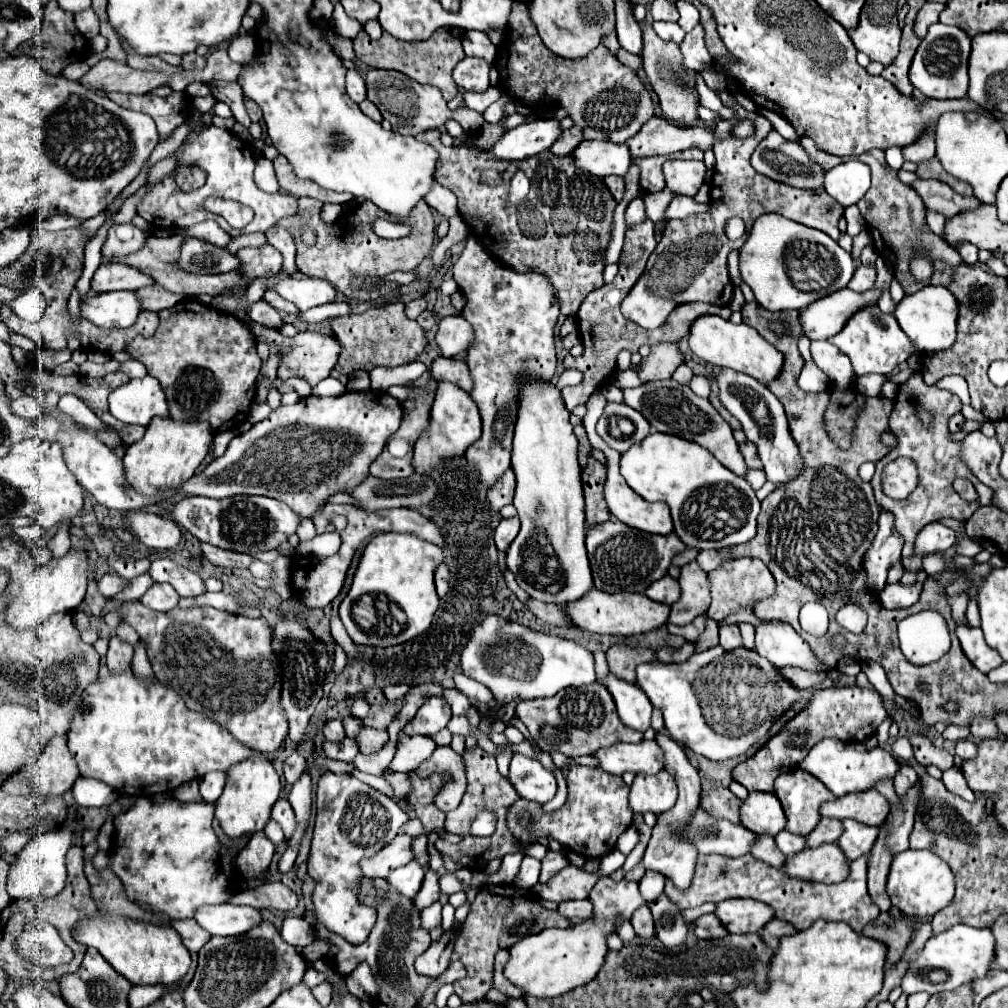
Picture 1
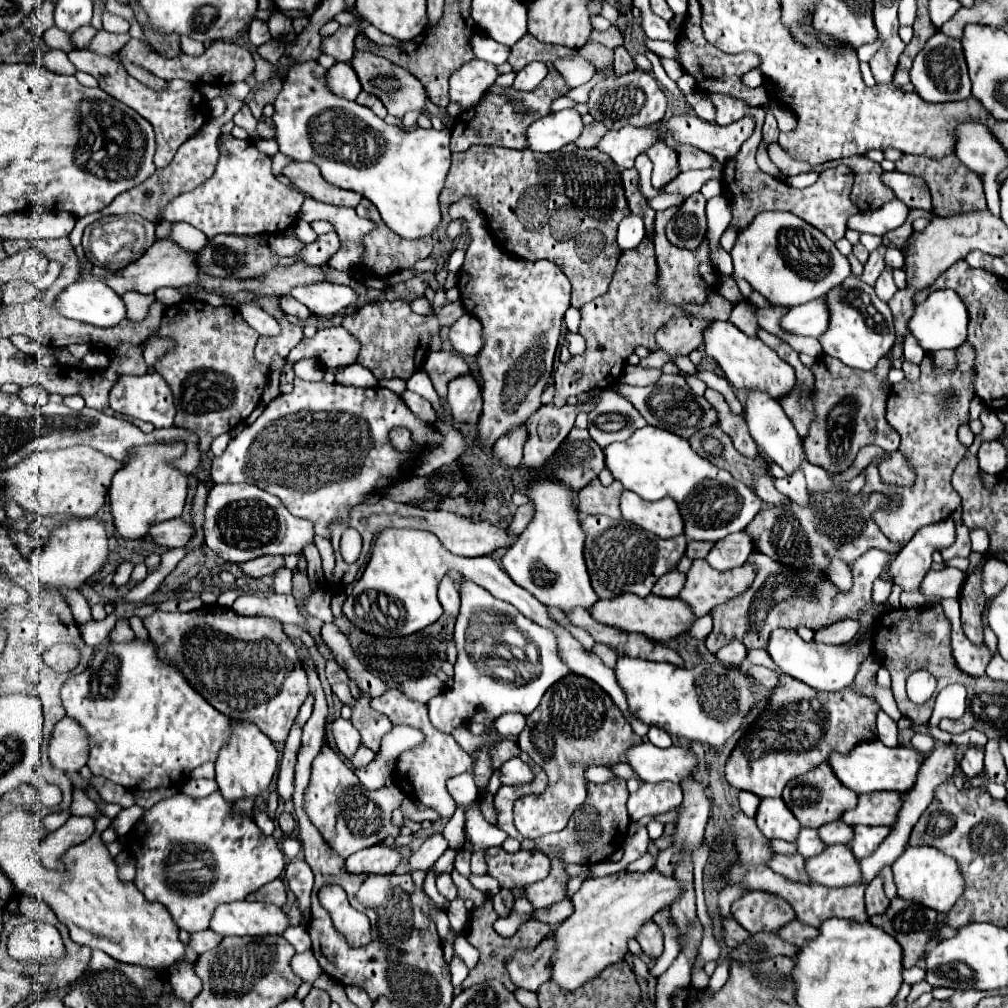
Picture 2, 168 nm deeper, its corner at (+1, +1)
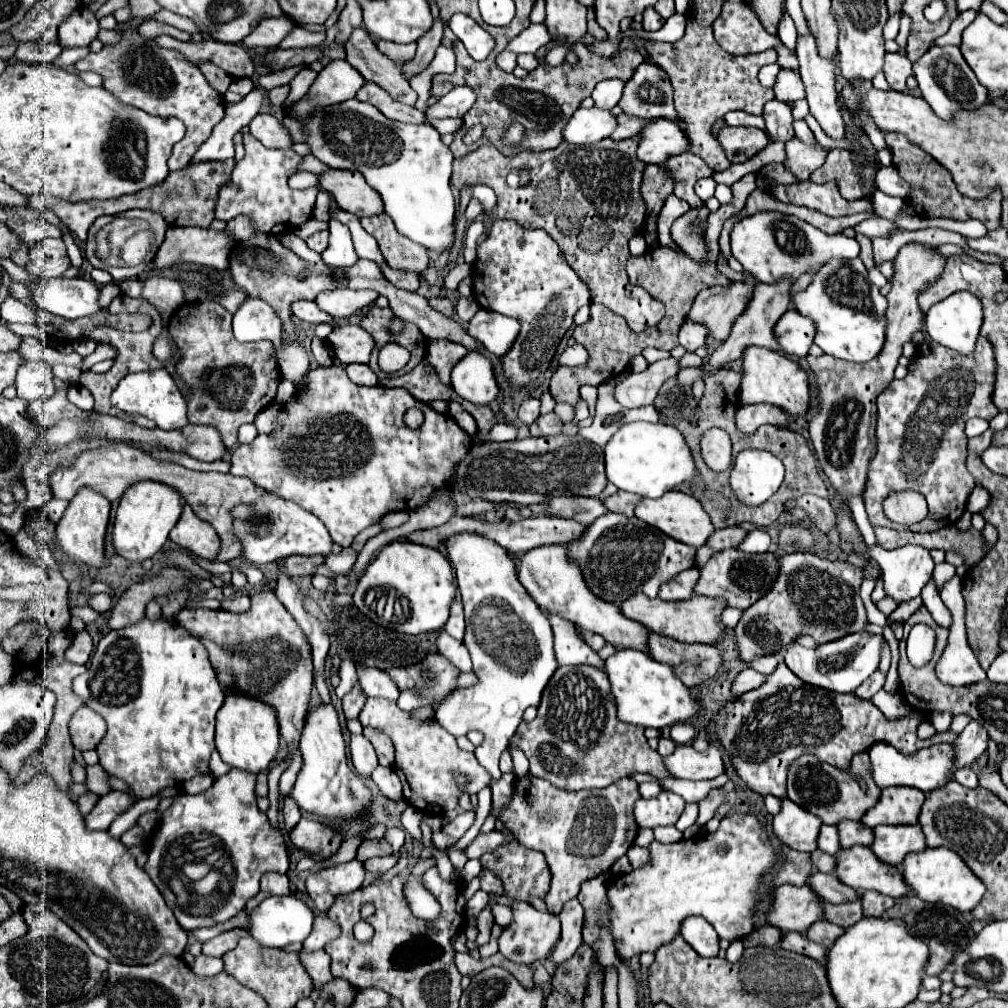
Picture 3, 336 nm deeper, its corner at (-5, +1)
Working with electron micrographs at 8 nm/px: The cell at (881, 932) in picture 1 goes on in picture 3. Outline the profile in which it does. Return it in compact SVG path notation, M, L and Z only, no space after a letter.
M904 895L896 899L896 905L884 913L884 917L892 919L902 919L908 925L908 931L914 933L914 937L920 937L928 949L930 949L930 959L924 969L926 975L938 975L946 965L952 961L952 957L968 947L968 941L974 937L974 931L970 929L970 915L960 913L948 905L942 903L926 903L920 901L916 895Z

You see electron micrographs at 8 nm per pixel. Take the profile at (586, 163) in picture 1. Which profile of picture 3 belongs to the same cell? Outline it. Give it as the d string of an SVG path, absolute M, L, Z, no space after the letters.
M654 119L640 131L636 155L644 163L664 163L668 157L688 151L688 139L672 119Z

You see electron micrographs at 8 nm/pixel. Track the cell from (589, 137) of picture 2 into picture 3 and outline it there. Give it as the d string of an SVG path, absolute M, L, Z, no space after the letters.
M620 113L620 115L616 117L616 121L618 121L618 125L616 125L614 133L610 135L610 139L614 139L614 141L626 139L626 137L634 137L634 135L648 123L648 121L636 119L636 117L628 117L628 115L624 115L624 113Z

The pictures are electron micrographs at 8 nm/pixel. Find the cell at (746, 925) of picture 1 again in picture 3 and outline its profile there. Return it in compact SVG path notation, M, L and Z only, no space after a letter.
M780 885L774 889L774 899L766 911L766 921L772 927L786 931L806 933L808 927L822 919L822 905L818 895L808 887Z

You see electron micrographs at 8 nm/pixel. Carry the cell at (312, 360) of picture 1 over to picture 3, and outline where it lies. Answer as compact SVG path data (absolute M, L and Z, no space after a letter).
M342 325L334 327L328 335L328 343L334 349L334 357L342 365L350 363L368 363L370 351L374 347L374 339L360 325Z

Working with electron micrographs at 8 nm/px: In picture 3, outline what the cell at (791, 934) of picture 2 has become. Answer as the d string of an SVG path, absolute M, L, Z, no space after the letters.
M820 919L820 921L816 921L816 923L806 931L806 937L808 937L810 941L814 941L814 943L818 943L818 945L822 945L822 947L828 949L828 947L836 941L836 937L840 937L842 933L844 933L842 927L832 925L832 923Z

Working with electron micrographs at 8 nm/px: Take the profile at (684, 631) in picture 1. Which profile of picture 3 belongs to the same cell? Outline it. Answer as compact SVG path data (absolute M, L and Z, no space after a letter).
M724 609L724 613L722 613L722 625L726 625L726 629L732 629L738 621L740 621L740 615L742 615L742 611L740 609Z

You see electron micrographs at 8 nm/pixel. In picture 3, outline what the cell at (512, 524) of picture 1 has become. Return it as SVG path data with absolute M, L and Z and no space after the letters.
M554 497L546 505L546 517L568 517L584 525L590 525L604 513L606 507L594 497Z

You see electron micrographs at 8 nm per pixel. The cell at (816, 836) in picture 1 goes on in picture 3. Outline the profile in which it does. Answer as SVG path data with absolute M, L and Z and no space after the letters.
M840 821L838 823L838 835L842 847L852 845L870 845L872 843L872 829L858 823L858 821Z

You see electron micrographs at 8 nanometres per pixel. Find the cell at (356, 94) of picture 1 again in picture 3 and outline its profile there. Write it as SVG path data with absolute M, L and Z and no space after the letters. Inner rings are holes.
M330 61L316 77L312 87L308 89L306 97L296 101L286 115L298 115L298 117L310 117L316 109L342 103L348 99L354 99L360 87L364 85L364 77L352 69L346 61ZM316 107L316 109L312 109Z

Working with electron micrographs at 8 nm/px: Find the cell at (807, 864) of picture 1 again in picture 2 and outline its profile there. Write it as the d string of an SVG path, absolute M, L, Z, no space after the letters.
M830 845L824 853L806 859L812 883L826 887L850 887L862 883L860 865L848 845Z

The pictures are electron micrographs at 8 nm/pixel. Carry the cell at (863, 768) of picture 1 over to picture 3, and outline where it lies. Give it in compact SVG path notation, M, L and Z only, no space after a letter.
M876 743L870 747L870 773L880 789L892 787L892 785L906 785L906 787L916 787L924 793L930 793L946 783L946 777L950 775L950 767L952 767L950 743L938 743L928 749L920 749L912 755L904 755L888 743Z

